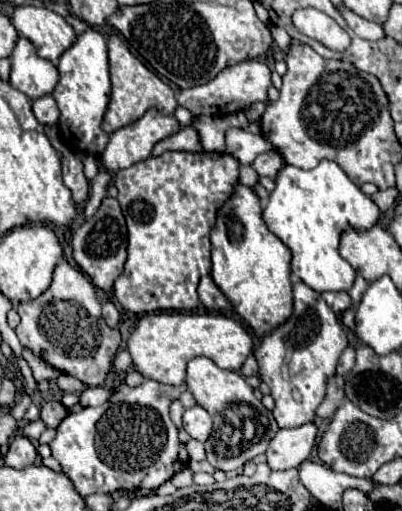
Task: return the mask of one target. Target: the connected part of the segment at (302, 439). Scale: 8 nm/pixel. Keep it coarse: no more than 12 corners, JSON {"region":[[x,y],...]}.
{"region":[[313,423],[279,429],[267,449],[273,471],[297,469],[313,451]]}

